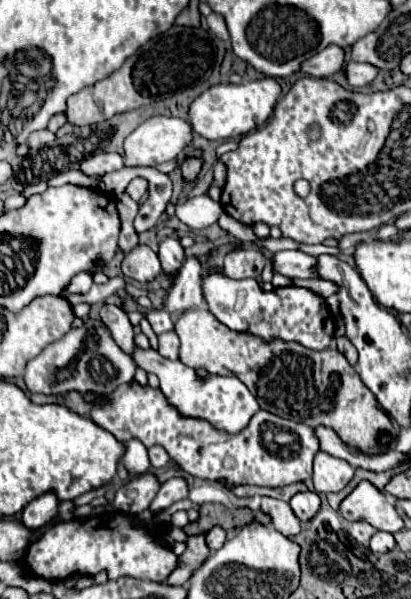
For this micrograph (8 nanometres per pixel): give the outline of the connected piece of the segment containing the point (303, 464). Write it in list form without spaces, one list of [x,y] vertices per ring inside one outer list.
[[[136,381],[120,385],[110,397],[110,403],[100,405],[96,401],[98,395],[88,393],[84,395],[88,401],[94,403],[90,411],[90,419],[98,423],[102,429],[110,431],[118,441],[126,443],[128,439],[140,439],[146,447],[162,445],[168,455],[192,477],[208,479],[208,481],[224,481],[224,487],[234,489],[236,485],[258,485],[258,487],[286,487],[290,483],[306,481],[312,477],[312,461],[314,455],[320,451],[320,441],[316,431],[304,423],[294,423],[290,419],[280,419],[268,411],[258,411],[252,417],[252,423],[240,435],[224,435],[222,431],[212,431],[208,423],[200,423],[200,419],[180,419],[172,407],[168,407],[164,395],[158,389],[142,389]]]

